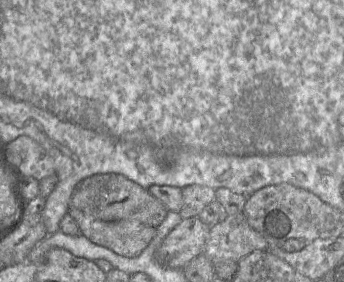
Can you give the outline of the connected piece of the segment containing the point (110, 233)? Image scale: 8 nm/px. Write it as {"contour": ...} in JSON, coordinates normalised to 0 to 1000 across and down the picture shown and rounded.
{"contour":[[[206,727],[198,759],[224,791],[235,833],[288,872],[375,915],[401,908],[436,865],[453,823],[453,809],[401,784],[282,780]]]}

